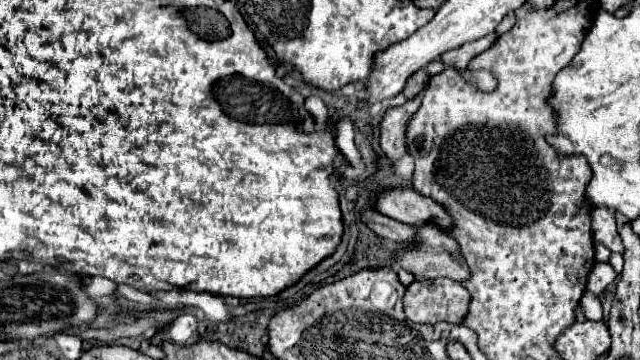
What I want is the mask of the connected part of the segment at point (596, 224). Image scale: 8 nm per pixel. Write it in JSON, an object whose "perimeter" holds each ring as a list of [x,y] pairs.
{"perimeter":[[[609,207],[593,209],[593,237],[613,253],[623,253],[623,243],[617,231],[615,215],[609,211]]]}

